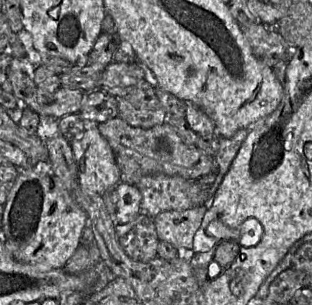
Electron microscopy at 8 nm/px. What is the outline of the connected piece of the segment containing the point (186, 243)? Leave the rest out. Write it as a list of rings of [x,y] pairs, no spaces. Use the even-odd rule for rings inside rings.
[[[206,204],[182,211],[165,211],[153,218],[158,239],[176,248],[193,248],[194,236],[207,211]]]

